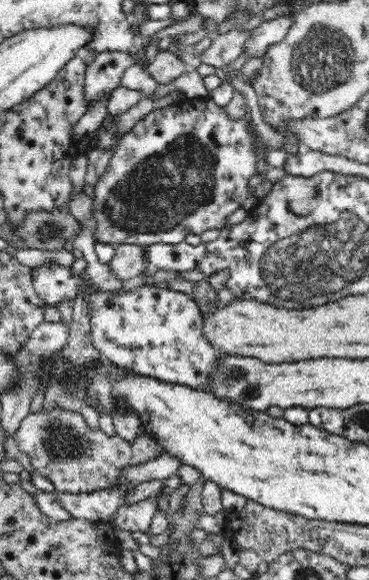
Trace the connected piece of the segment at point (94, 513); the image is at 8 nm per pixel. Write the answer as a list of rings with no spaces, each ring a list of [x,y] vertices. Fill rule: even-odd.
[[[120,486],[101,489],[92,493],[66,493],[55,491],[58,503],[72,518],[90,520],[93,522],[110,522],[116,509],[123,504],[123,493]]]

